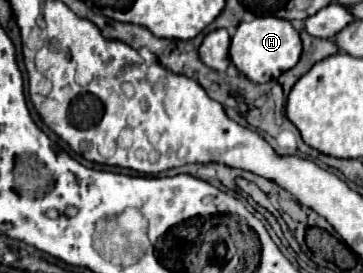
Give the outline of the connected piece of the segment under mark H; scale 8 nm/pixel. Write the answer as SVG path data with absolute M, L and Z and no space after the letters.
M256 17L250 23L240 23L230 43L232 63L254 83L268 83L272 79L278 79L284 71L292 69L298 63L300 53L300 33L292 27L290 21L280 17Z

